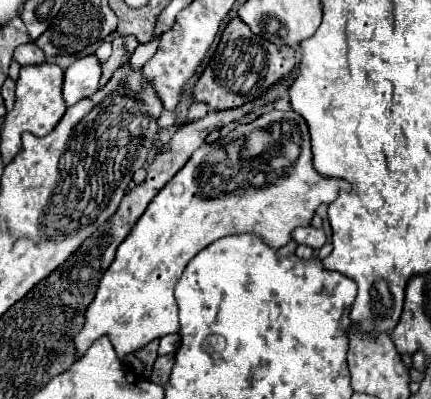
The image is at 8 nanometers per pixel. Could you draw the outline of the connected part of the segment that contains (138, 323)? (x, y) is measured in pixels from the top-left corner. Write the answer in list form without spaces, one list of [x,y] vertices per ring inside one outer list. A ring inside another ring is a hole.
[[[301,124],[301,154],[297,162],[293,164],[291,172],[279,180],[277,184],[263,186],[263,188],[239,188],[233,194],[221,194],[217,198],[205,198],[201,194],[199,186],[199,154],[195,152],[189,162],[159,190],[159,194],[149,202],[147,210],[139,218],[139,222],[133,226],[133,232],[119,244],[115,260],[103,274],[103,280],[99,282],[95,300],[89,304],[85,312],[85,324],[81,332],[75,336],[75,352],[77,356],[83,356],[97,338],[107,336],[115,348],[115,354],[119,360],[123,360],[127,354],[137,352],[139,348],[147,346],[155,338],[163,338],[167,334],[173,334],[179,330],[179,320],[177,320],[177,304],[175,304],[175,284],[181,278],[187,262],[213,244],[219,238],[233,236],[233,234],[253,234],[259,236],[269,248],[279,250],[291,240],[291,232],[297,226],[309,226],[311,218],[315,214],[315,208],[319,204],[331,204],[337,196],[339,190],[350,190],[351,184],[343,179],[323,178],[315,172],[311,166],[311,142],[309,142],[309,132],[307,126]]]

